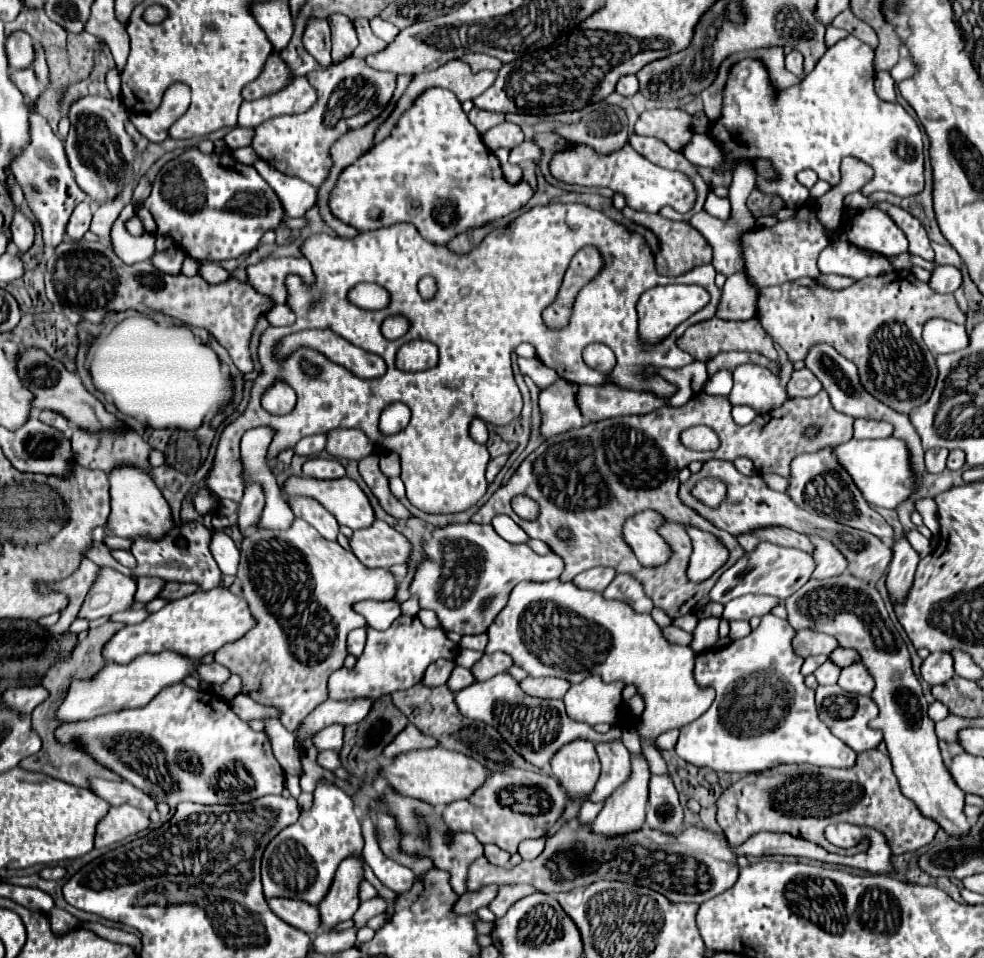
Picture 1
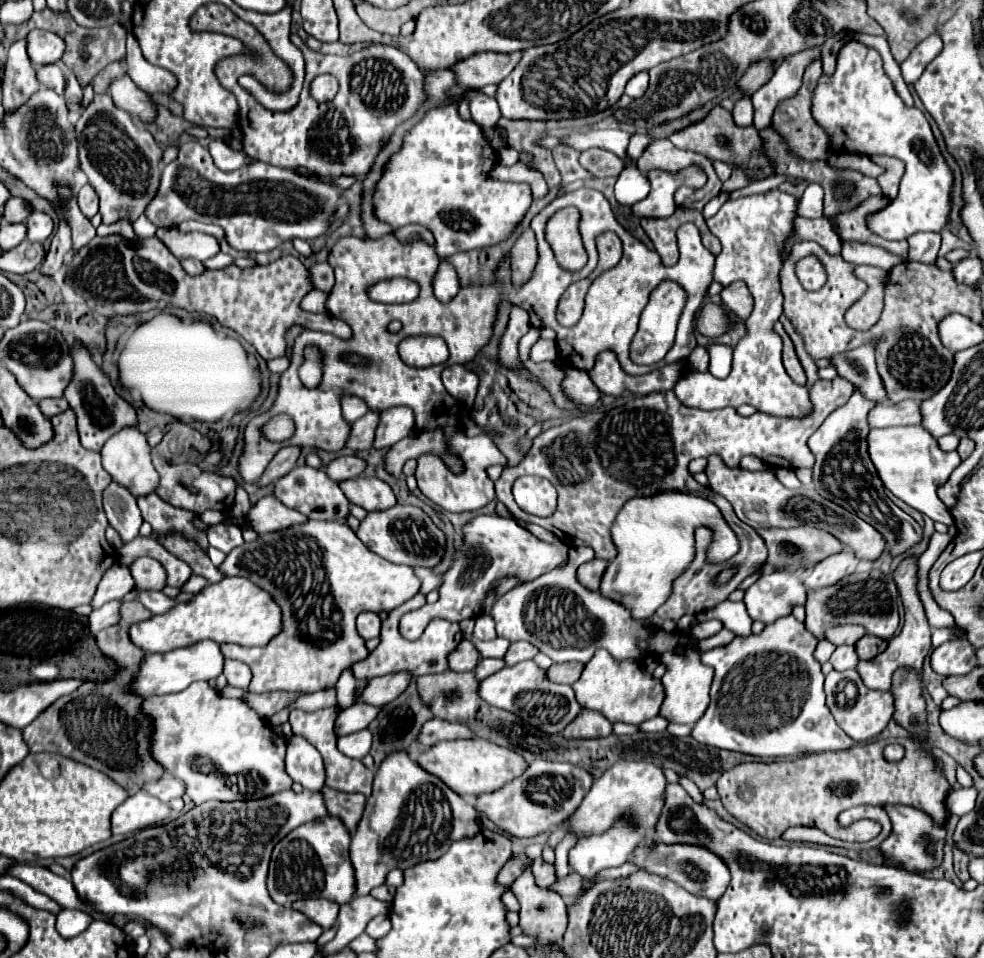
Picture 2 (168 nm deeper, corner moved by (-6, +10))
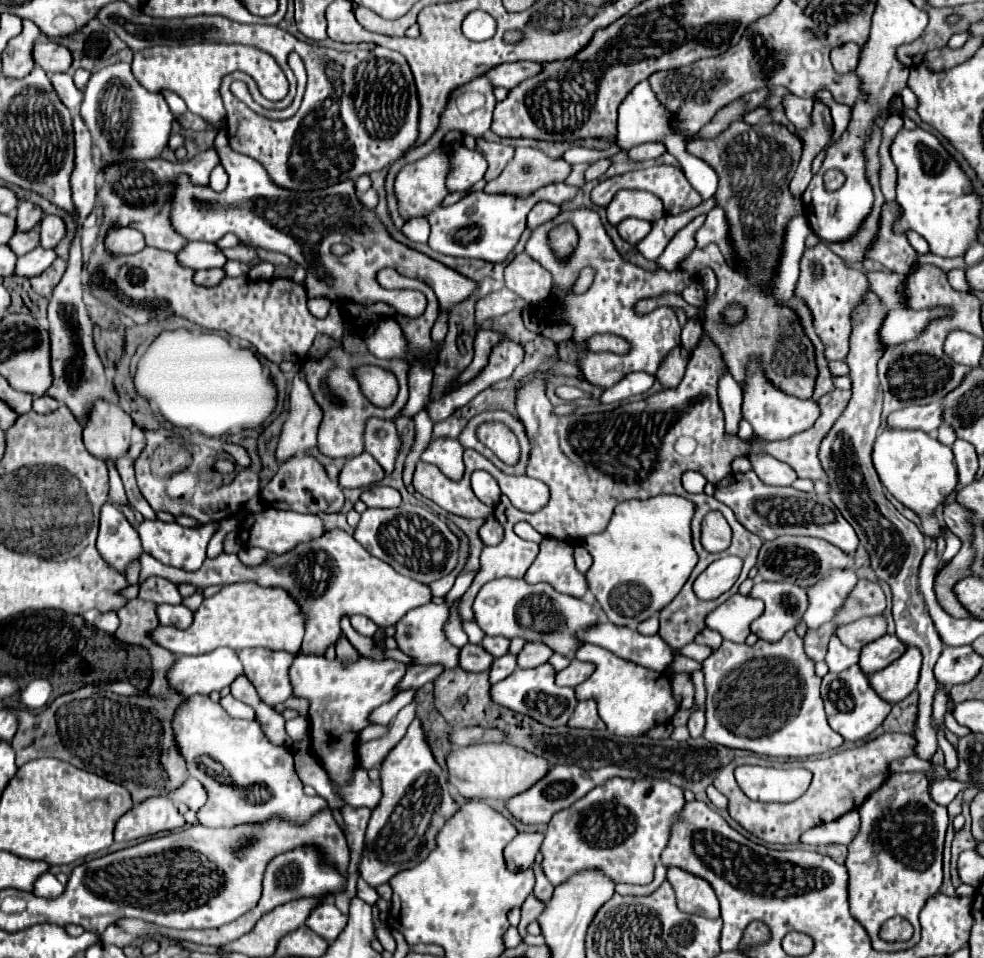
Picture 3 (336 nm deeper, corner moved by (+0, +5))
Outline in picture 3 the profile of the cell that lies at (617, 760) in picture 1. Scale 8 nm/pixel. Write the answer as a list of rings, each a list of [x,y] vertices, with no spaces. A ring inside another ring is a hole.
[[[614,776],[606,780],[602,786],[596,786],[594,790],[590,790],[584,798],[580,798],[570,808],[556,812],[548,822],[548,828],[544,832],[544,842],[540,848],[544,856],[542,868],[546,878],[554,886],[558,886],[574,872],[596,868],[606,876],[610,876],[614,882],[648,884],[652,880],[654,866],[660,860],[660,854],[668,842],[674,816],[682,810],[682,806],[684,806],[682,790],[666,780],[658,780],[650,776],[636,778],[636,780]]]

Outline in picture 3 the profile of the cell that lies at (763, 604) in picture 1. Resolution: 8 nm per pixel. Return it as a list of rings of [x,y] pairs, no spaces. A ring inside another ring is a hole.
[[[758,580],[750,596],[764,602],[764,612],[758,620],[752,622],[752,632],[768,642],[776,642],[784,632],[792,630],[808,606],[806,590],[792,582],[766,582]]]

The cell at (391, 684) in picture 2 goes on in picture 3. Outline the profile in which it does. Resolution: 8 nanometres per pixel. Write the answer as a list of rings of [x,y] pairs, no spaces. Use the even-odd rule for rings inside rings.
[[[408,666],[406,674],[398,682],[398,692],[410,690],[410,688],[418,690],[426,682],[432,682],[440,672],[442,672],[442,666]]]

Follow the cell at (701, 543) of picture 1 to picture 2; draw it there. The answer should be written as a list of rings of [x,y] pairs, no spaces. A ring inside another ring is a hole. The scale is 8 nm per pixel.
[[[662,491],[652,497],[628,499],[612,525],[612,541],[618,553],[602,575],[600,595],[628,607],[632,619],[650,619],[670,597],[676,575],[686,571],[692,563],[694,531],[700,525],[716,527],[716,543],[712,543],[712,559],[716,559],[716,563],[728,561],[739,551],[736,534],[724,519],[720,519],[718,507],[704,497],[680,491]]]

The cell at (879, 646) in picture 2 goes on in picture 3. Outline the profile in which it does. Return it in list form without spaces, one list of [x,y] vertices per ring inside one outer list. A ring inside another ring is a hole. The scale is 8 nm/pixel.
[[[882,636],[870,644],[866,644],[866,648],[860,650],[860,668],[866,674],[872,674],[876,670],[886,668],[890,662],[894,662],[902,652],[904,652],[904,642],[900,642],[896,636]]]

